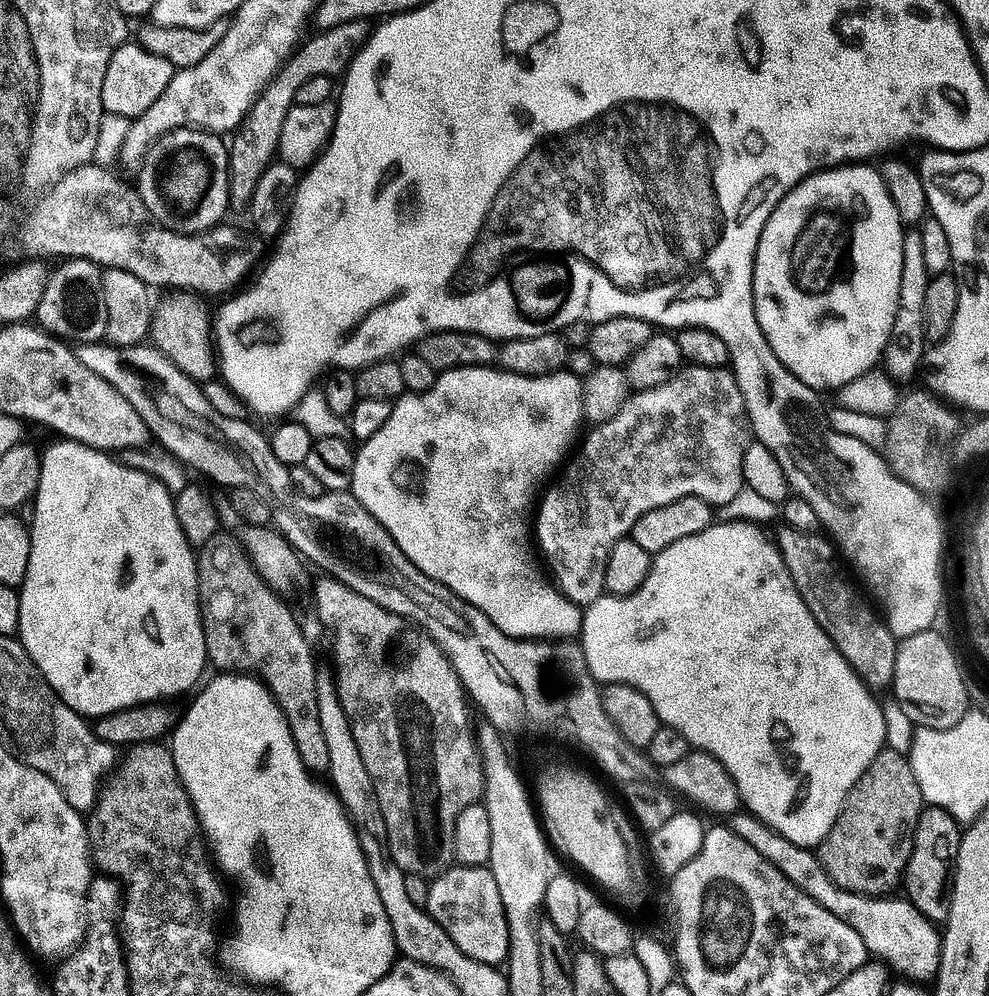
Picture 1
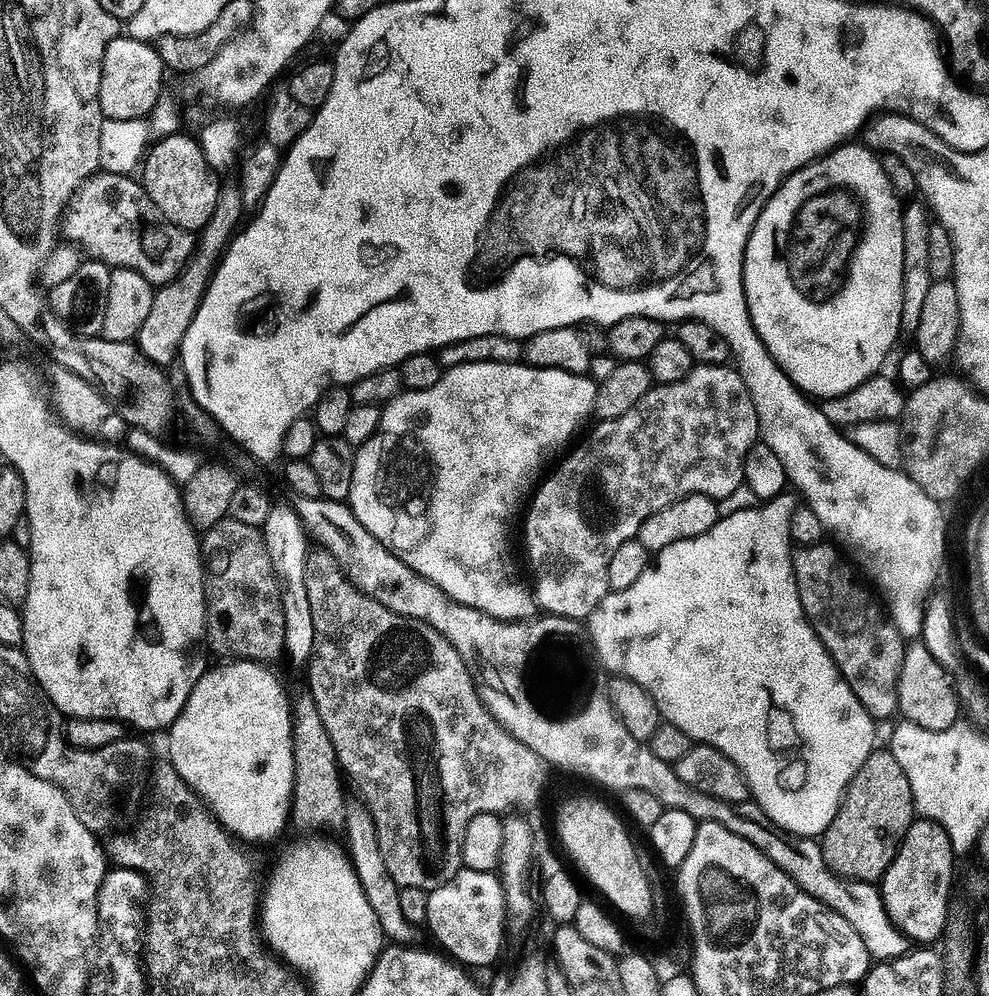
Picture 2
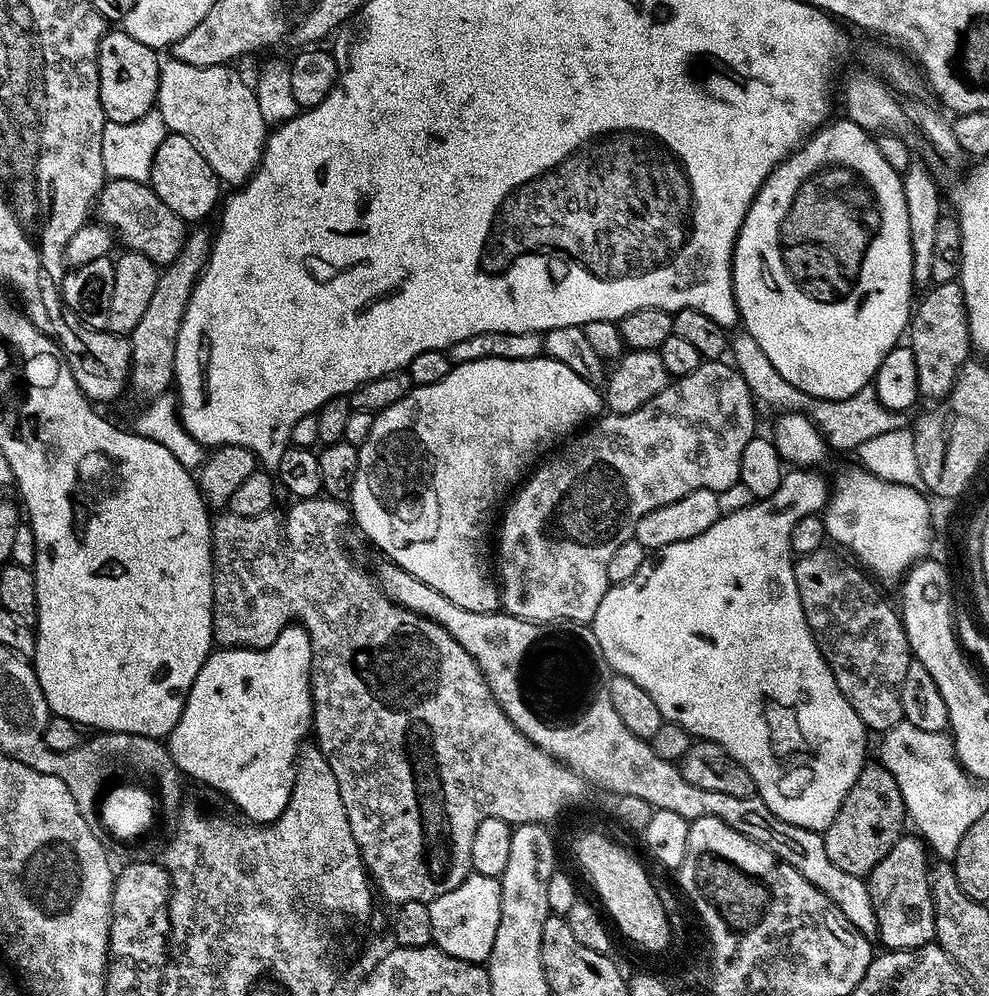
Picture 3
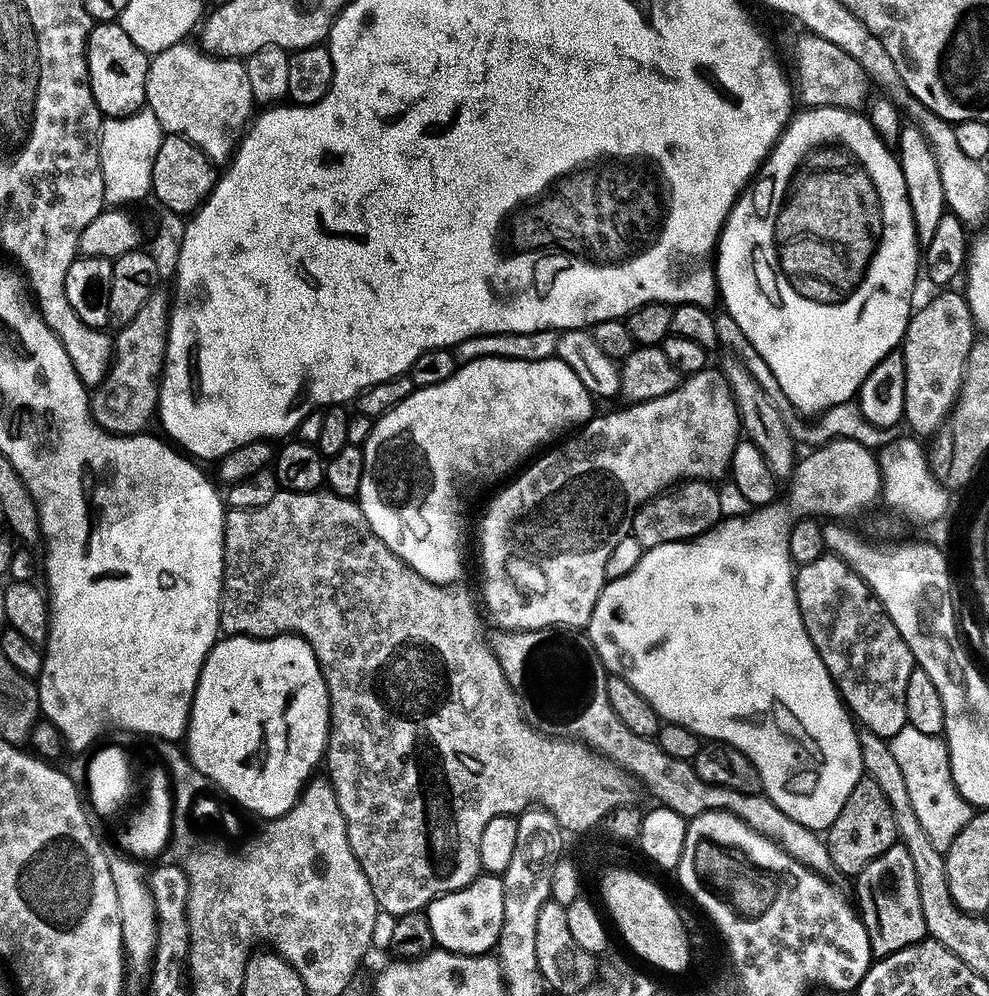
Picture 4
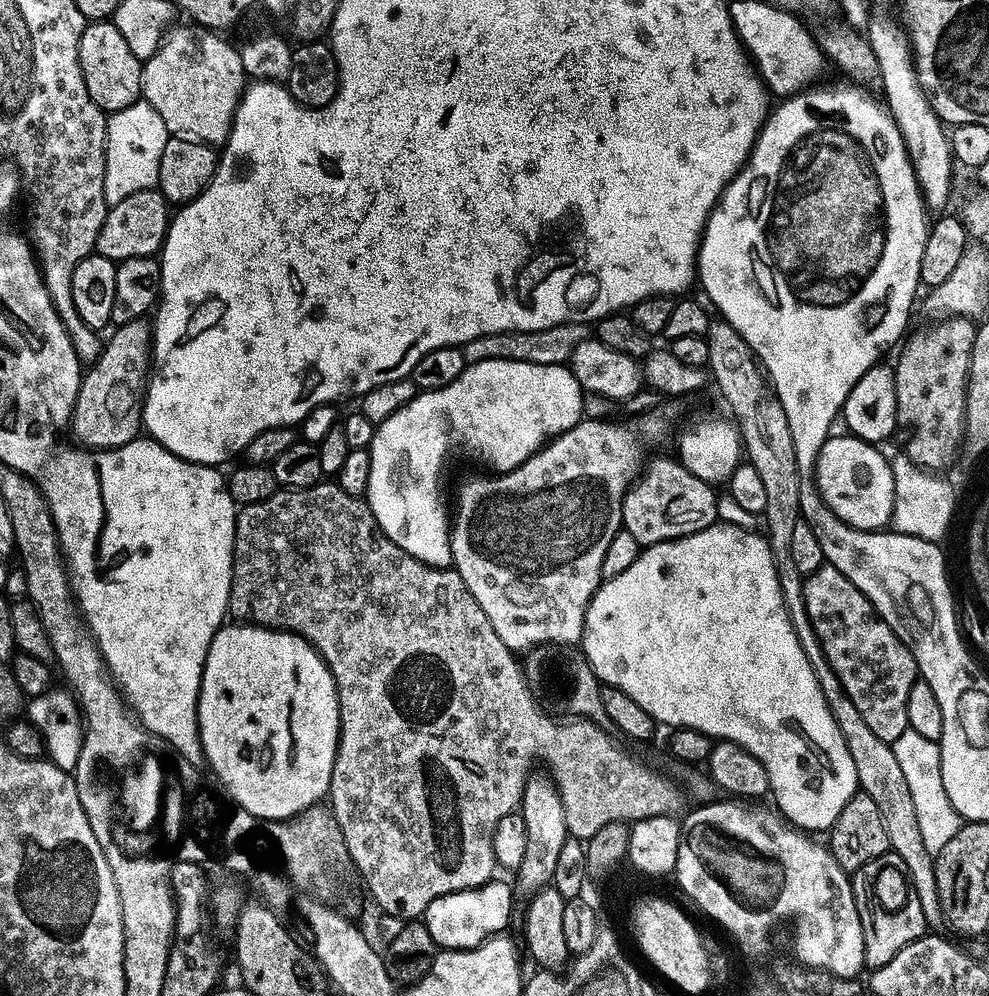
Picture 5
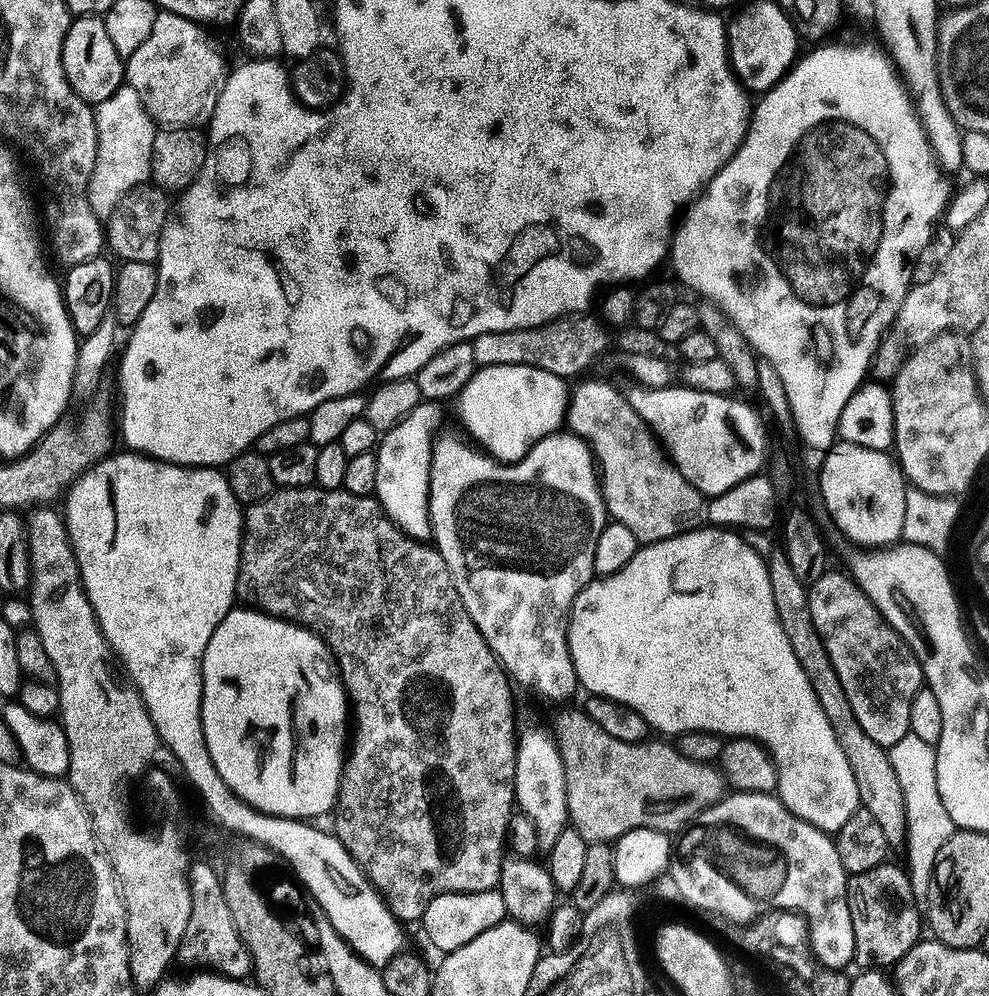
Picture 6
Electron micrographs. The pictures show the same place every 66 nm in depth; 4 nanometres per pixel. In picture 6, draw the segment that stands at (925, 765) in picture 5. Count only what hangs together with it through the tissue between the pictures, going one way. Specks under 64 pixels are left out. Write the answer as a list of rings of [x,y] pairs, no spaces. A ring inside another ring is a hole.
[[[909,734],[898,742],[889,752],[889,760],[898,776],[899,785],[905,794],[906,822],[908,823],[908,864],[906,871],[912,880],[913,893],[917,898],[928,898],[932,895],[932,885],[936,874],[936,859],[957,832],[955,822],[942,803],[942,794],[938,794],[938,758],[937,749],[914,735]]]

